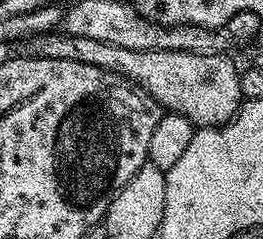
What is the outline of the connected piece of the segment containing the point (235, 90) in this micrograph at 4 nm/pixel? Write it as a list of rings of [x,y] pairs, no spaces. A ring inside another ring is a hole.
[[[65,31],[43,33],[40,37],[29,38],[24,45],[31,57],[44,59],[72,59],[72,63],[88,63],[88,67],[100,67],[127,77],[136,83],[163,110],[182,115],[195,127],[213,129],[216,125],[226,125],[243,103],[240,91],[240,65],[221,53],[193,53],[192,51],[168,51],[149,49],[136,51],[128,47],[112,47],[96,39],[80,39]]]

